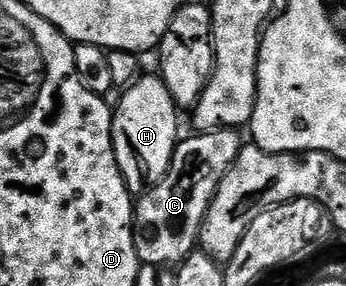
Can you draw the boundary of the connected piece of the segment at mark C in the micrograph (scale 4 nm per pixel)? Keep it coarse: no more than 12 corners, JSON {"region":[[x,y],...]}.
{"region":[[184,136],[134,202],[144,265],[196,252],[209,203],[245,144]]}

